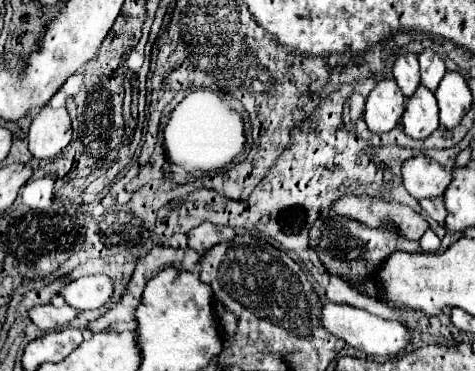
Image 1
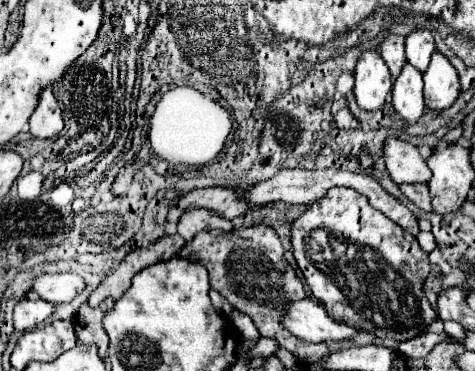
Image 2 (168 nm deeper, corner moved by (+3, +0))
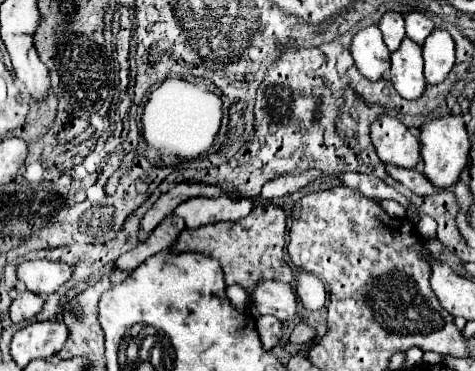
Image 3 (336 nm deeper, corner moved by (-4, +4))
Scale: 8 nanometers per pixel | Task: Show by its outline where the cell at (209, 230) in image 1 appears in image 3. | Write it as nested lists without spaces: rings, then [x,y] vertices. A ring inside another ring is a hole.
[[[195,196],[181,202],[175,208],[175,214],[185,220],[187,228],[199,228],[213,222],[229,222],[245,218],[251,212],[253,204],[255,204],[253,198],[231,200],[231,196],[217,196],[217,198]]]

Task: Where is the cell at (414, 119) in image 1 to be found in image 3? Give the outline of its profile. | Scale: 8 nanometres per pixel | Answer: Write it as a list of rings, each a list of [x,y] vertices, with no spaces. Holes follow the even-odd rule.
[[[405,38],[401,46],[395,52],[391,52],[389,74],[391,74],[391,84],[403,98],[407,100],[419,98],[427,86],[425,76],[423,76],[421,46]]]

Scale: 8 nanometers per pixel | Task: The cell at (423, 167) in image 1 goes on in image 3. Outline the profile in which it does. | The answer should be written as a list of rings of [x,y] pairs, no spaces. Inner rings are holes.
[[[377,116],[371,122],[369,136],[381,162],[401,168],[415,168],[419,164],[419,140],[395,116]]]

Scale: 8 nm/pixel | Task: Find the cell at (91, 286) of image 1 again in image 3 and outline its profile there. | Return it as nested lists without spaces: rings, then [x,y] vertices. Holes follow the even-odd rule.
[[[27,260],[17,266],[17,278],[27,286],[27,290],[47,296],[57,292],[71,278],[71,266],[65,262],[51,260]]]

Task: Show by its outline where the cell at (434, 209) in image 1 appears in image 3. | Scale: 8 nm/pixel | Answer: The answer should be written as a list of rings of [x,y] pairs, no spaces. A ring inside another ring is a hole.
[[[385,164],[387,168],[387,174],[391,174],[397,182],[401,182],[405,188],[409,188],[411,192],[419,194],[419,196],[429,196],[433,194],[433,184],[415,168],[401,168],[401,166],[391,166],[391,164]]]

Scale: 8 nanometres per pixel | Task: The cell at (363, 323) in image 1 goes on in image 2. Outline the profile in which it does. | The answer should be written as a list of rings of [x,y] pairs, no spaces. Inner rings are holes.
[[[312,298],[290,304],[286,310],[284,326],[306,342],[352,340],[356,334],[362,332],[352,324],[336,322],[332,316],[328,316],[328,310],[324,308],[324,304]]]

